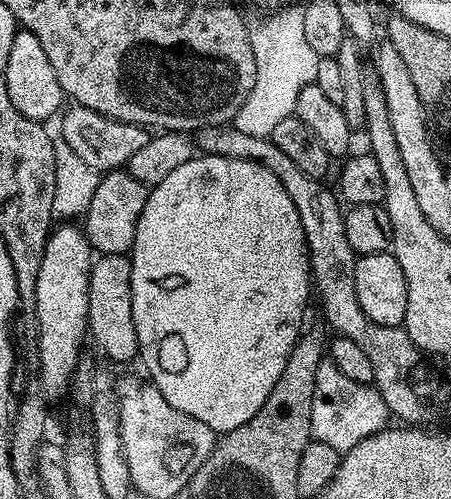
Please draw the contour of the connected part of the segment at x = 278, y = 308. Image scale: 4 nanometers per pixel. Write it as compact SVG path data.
M198 154L187 161L187 165L179 165L179 169L174 169L150 190L147 205L143 205L143 213L135 229L131 258L131 309L135 317L135 333L139 337L139 359L145 362L153 386L163 393L163 397L167 397L167 401L171 401L171 405L175 405L175 409L179 409L179 413L187 413L187 417L203 421L203 425L207 425L214 433L224 433L239 429L239 425L247 425L247 421L251 421L251 417L263 409L263 401L267 401L271 389L275 389L275 381L283 377L283 365L287 365L287 357L291 357L291 349L303 331L301 322L305 319L309 295L311 299L309 246L305 244L303 221L299 221L291 193L283 189L275 173L263 169L263 165L255 161Z

